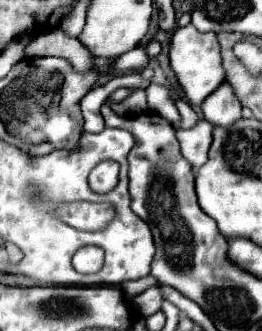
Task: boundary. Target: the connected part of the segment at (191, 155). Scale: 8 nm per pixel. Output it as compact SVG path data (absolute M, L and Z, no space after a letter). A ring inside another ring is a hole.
M205 119L199 121L193 129L177 131L177 139L181 143L181 155L189 161L189 165L193 167L193 173L207 161L207 151L211 145L211 131L213 131L213 125L207 123Z

